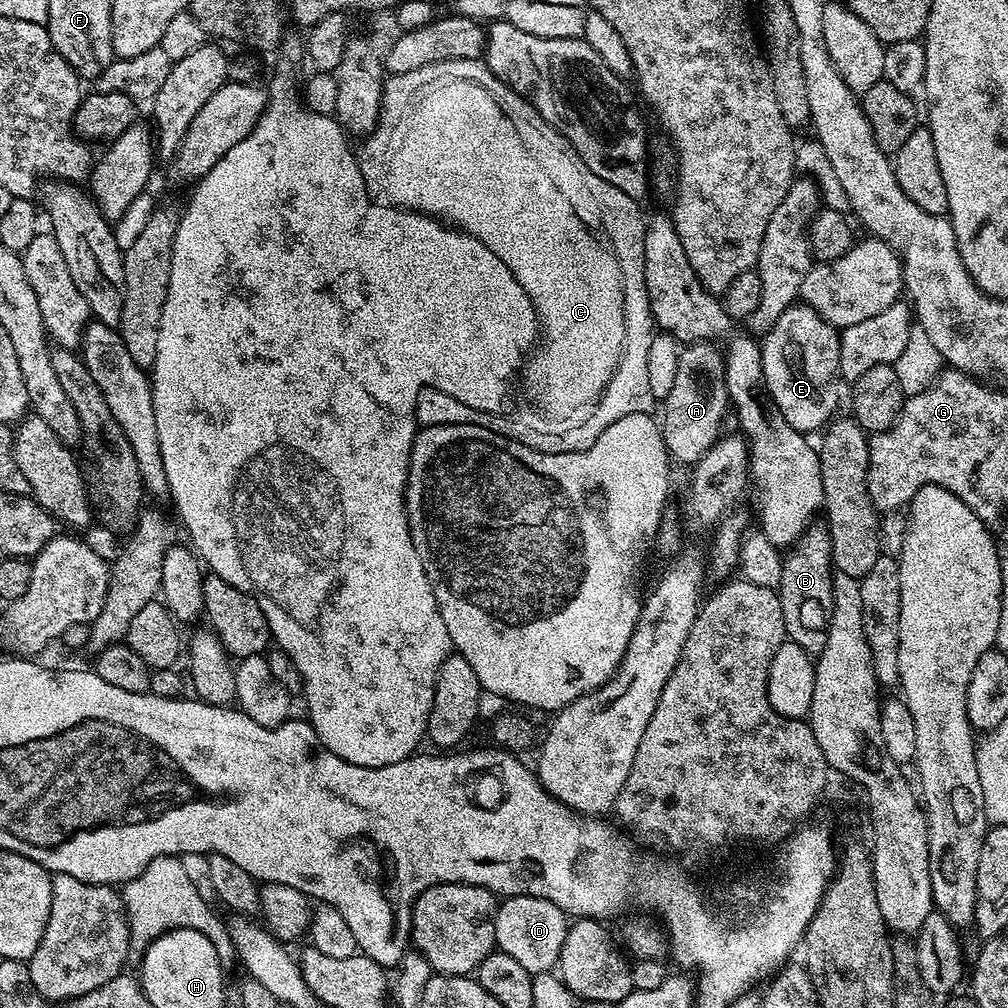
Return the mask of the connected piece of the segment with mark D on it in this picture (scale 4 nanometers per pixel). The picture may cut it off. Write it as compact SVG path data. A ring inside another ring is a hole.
M509 896L496 910L496 948L510 954L510 958L526 966L528 972L552 972L560 963L562 942L566 942L569 923L569 917L554 906L554 902L533 896Z

